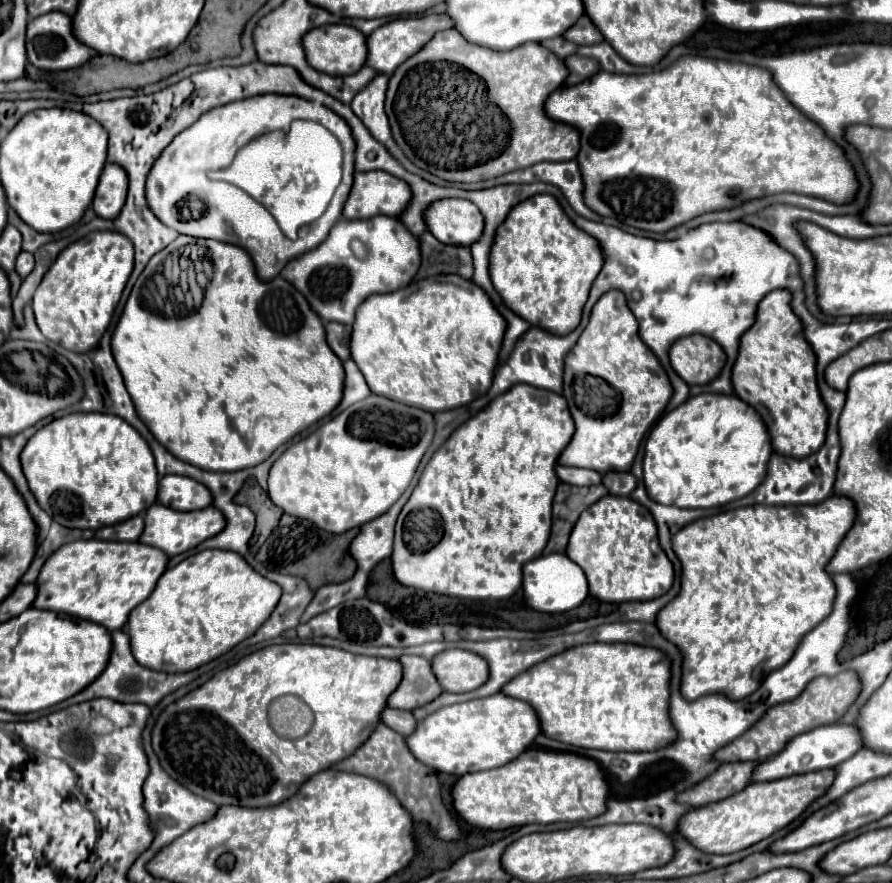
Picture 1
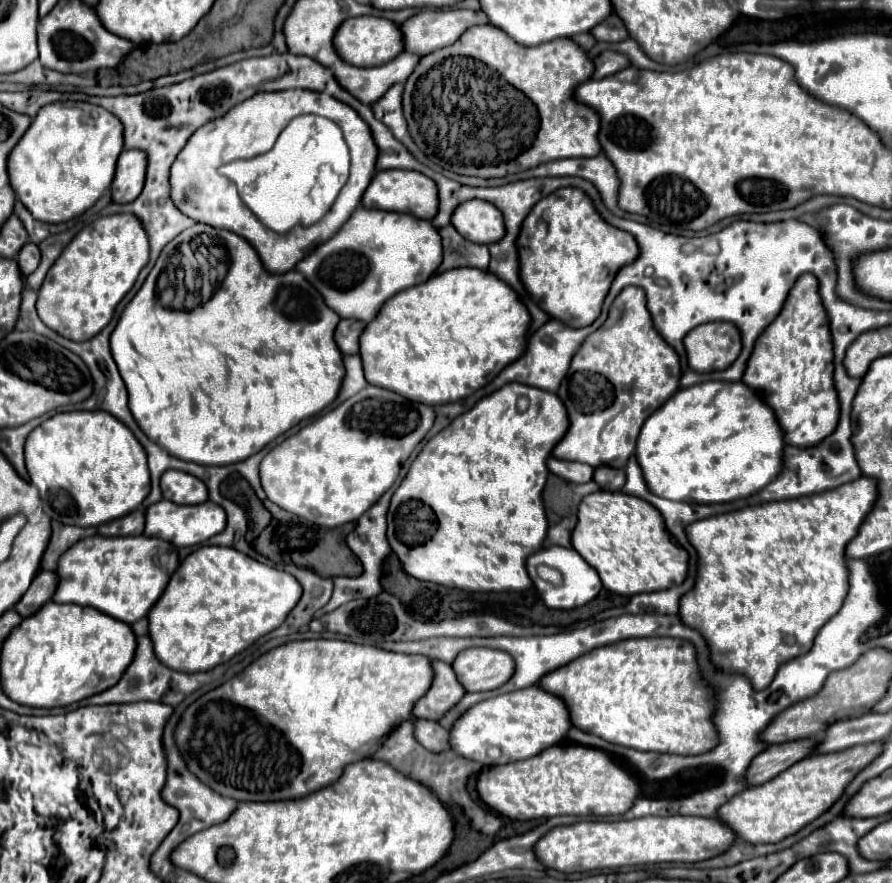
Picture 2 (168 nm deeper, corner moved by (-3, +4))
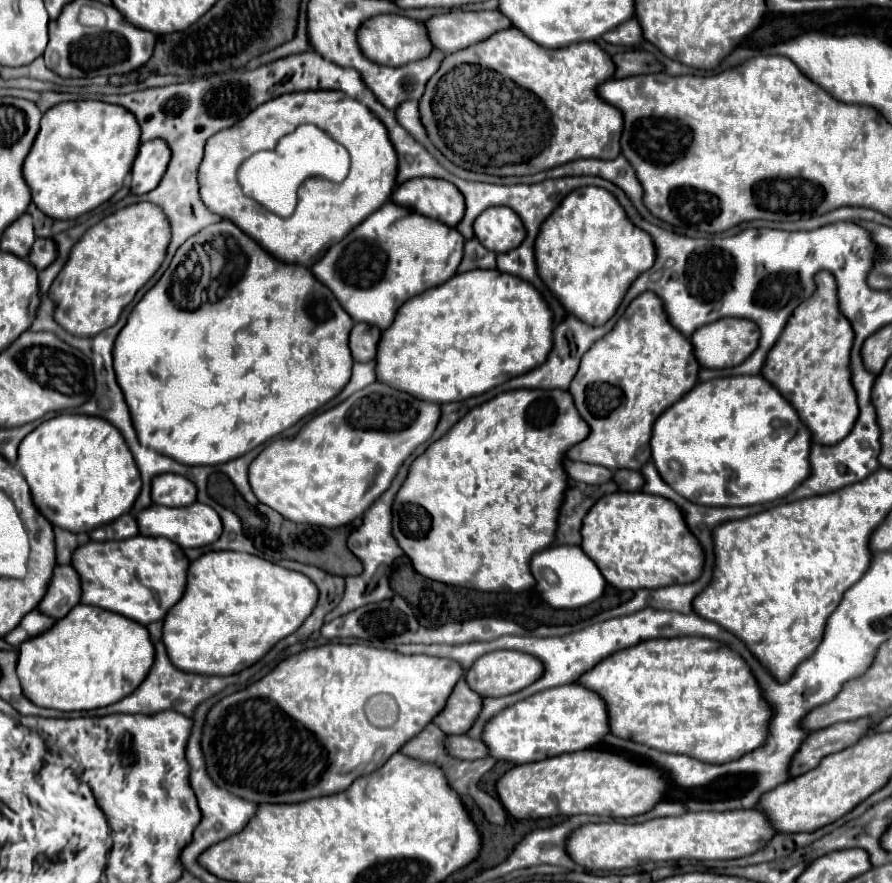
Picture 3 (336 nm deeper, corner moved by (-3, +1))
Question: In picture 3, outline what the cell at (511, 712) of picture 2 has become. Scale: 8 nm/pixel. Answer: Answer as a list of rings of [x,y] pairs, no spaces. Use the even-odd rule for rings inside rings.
[[[561,685],[553,689],[545,689],[517,701],[503,711],[499,711],[493,719],[489,719],[483,727],[481,741],[487,745],[489,755],[497,761],[511,761],[511,763],[531,763],[541,761],[553,755],[571,753],[579,749],[587,749],[597,745],[609,733],[607,727],[607,713],[603,701],[583,689],[581,685]]]

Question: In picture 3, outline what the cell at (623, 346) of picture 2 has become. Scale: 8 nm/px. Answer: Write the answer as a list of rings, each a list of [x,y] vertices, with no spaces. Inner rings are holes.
[[[647,291],[635,297],[625,309],[617,325],[581,357],[577,375],[571,381],[569,393],[583,421],[589,425],[589,435],[567,451],[567,459],[595,463],[611,471],[635,469],[639,471],[649,461],[649,439],[655,419],[675,401],[679,401],[697,383],[699,365],[693,357],[693,347],[677,329],[673,329],[663,313],[659,297]]]

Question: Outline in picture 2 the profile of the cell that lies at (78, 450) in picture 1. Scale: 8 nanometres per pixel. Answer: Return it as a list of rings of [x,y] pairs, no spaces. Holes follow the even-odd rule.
[[[103,410],[59,412],[47,418],[29,434],[25,442],[25,464],[29,470],[31,484],[39,490],[45,514],[51,520],[59,520],[63,524],[87,528],[105,524],[113,518],[121,518],[141,506],[141,502],[151,490],[143,446],[123,422],[119,422],[111,414],[105,414]]]

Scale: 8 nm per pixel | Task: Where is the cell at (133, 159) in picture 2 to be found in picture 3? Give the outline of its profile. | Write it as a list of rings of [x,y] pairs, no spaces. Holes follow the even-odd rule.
[[[147,141],[139,147],[139,153],[131,167],[131,193],[143,195],[155,189],[169,163],[169,147],[165,141]]]

